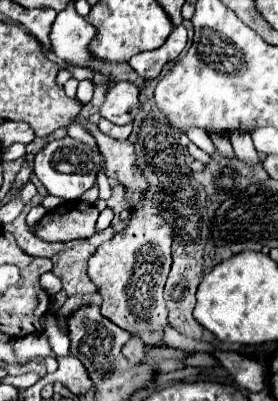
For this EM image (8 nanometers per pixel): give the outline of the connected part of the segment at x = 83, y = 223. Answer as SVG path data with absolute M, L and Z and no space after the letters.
M68 201L48 211L32 229L42 241L74 241L94 235L98 209L86 201Z

